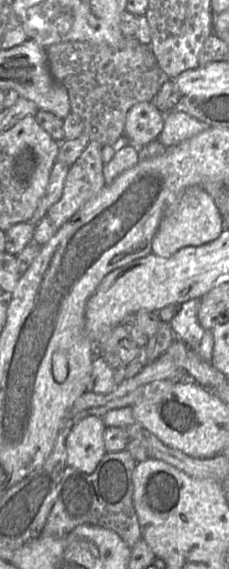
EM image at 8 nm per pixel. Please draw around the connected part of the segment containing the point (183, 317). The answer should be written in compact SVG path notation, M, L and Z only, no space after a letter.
M191 299L182 303L178 313L169 322L176 337L196 352L206 331L198 321L200 304L200 299Z

